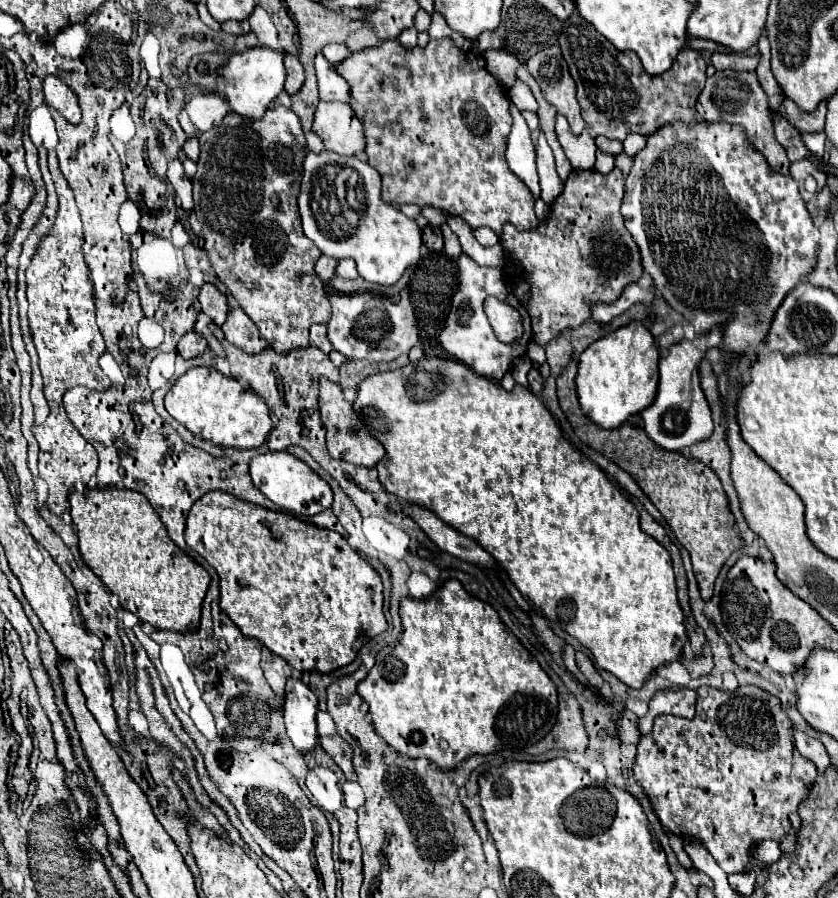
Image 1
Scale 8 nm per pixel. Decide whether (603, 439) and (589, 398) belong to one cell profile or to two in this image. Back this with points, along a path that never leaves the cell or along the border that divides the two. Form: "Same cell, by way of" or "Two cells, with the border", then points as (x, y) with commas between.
Two cells, with the border (577, 358), (575, 383), (578, 400), (584, 414), (594, 424), (605, 429), (619, 428), (626, 420), (635, 416)

